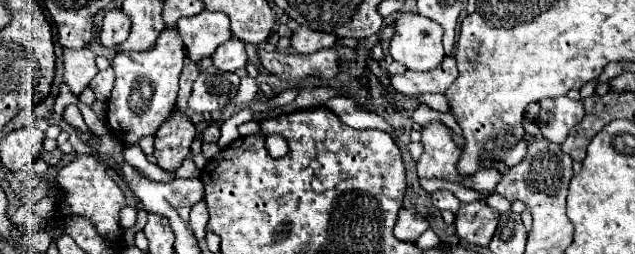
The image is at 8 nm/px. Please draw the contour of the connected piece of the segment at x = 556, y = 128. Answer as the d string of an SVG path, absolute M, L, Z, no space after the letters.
M566 96L558 98L544 98L540 102L540 114L538 114L538 128L546 140L562 144L566 140L572 126L576 126L584 116L582 100L570 100Z

